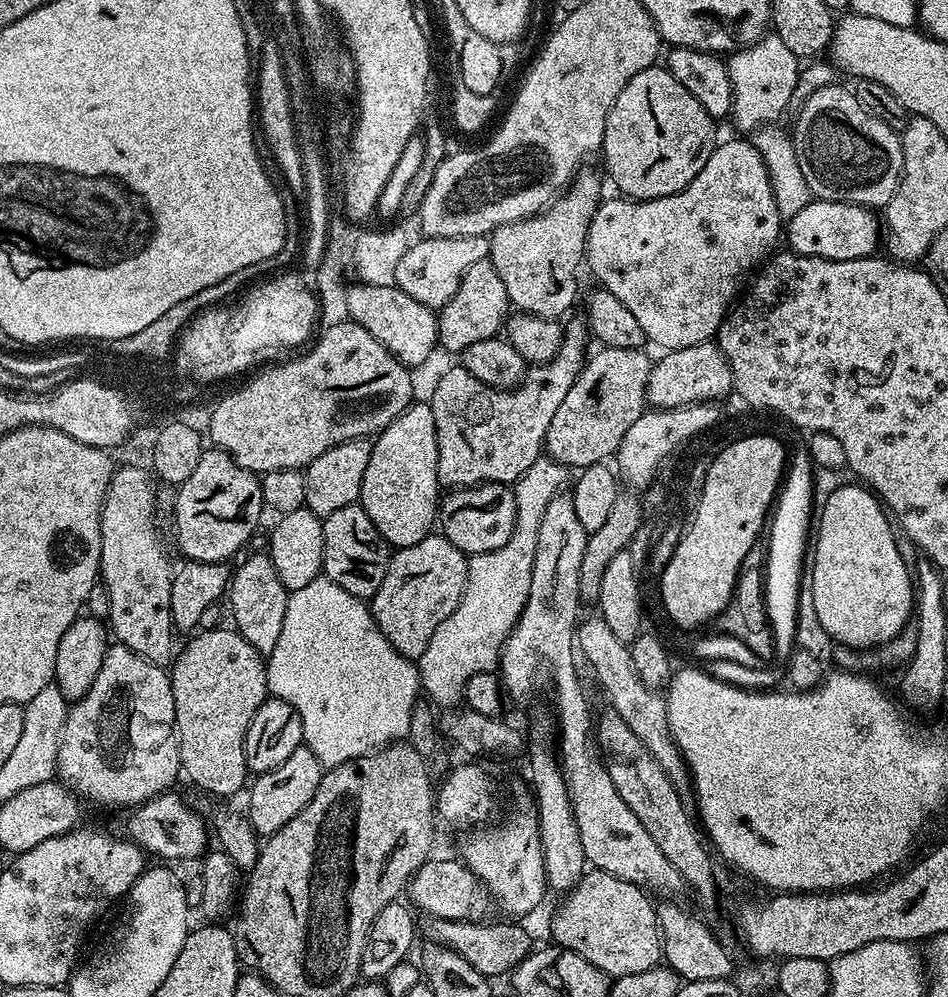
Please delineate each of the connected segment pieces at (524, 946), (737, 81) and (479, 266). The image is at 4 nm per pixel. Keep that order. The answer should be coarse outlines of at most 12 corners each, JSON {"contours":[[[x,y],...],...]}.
{"contours":[[[427,917],[425,941],[507,977],[534,944],[520,922]],[[774,34],[727,57],[741,133],[789,111],[801,61]],[[491,259],[438,309],[439,347],[500,336],[510,305]]]}

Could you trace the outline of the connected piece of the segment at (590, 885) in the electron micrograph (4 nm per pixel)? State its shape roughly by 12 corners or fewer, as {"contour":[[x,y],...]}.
{"contour":[[585,871],[553,941],[610,978],[662,960],[656,904]]}

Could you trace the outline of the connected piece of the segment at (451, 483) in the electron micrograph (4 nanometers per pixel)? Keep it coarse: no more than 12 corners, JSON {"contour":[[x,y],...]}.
{"contour":[[563,325],[514,388],[463,366],[430,403],[445,489],[515,485],[584,369],[590,329]]}

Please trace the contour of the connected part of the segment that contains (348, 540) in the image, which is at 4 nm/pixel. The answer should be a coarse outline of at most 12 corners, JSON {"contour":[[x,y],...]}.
{"contour":[[359,503],[323,517],[324,571],[368,602],[390,546]]}

